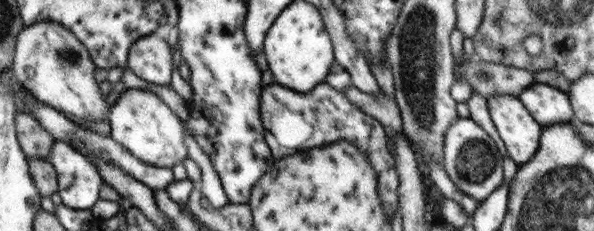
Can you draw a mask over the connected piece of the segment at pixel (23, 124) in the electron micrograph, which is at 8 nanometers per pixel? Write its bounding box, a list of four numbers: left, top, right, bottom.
[16,111,56,161]

